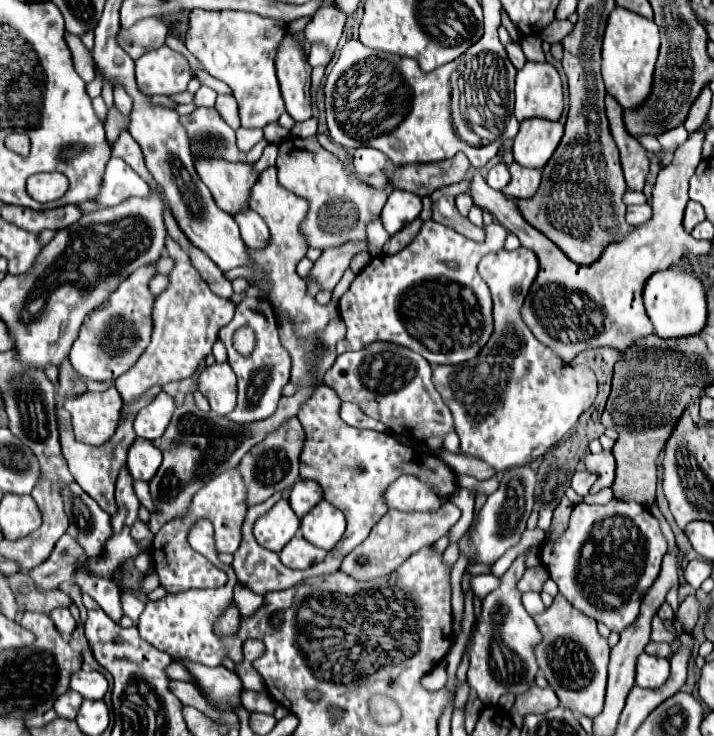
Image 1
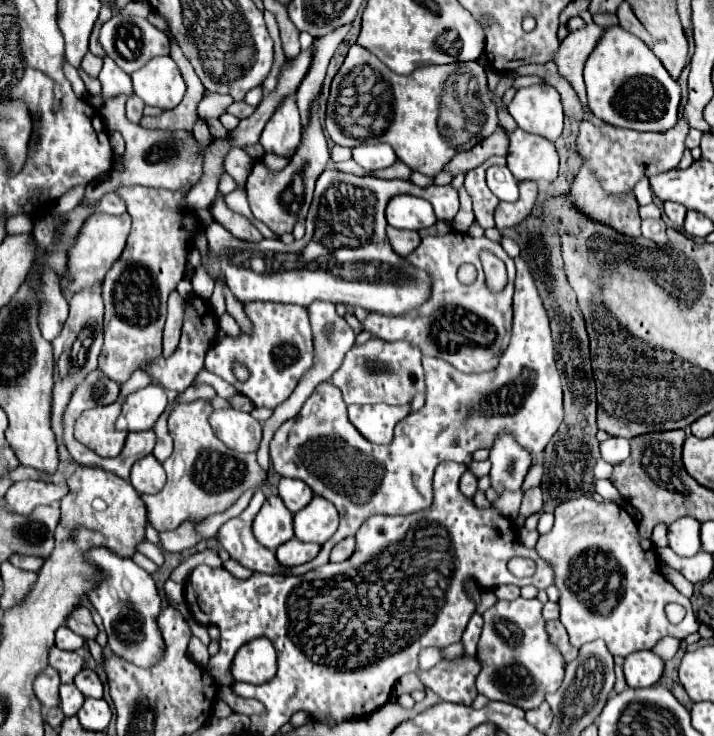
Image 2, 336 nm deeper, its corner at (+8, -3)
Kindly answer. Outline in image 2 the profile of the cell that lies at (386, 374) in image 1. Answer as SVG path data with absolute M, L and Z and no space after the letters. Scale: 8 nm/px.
M370 339L364 345L354 345L346 357L340 369L332 375L332 385L336 385L346 405L358 403L388 403L388 405L410 405L416 393L424 393L424 373L422 373L422 353L420 349L412 347L406 341L388 343L382 339Z

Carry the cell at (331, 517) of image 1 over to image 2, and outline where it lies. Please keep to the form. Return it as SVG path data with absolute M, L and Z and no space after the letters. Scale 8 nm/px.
M314 495L314 499L294 515L294 535L300 541L326 543L338 529L338 511L324 497Z

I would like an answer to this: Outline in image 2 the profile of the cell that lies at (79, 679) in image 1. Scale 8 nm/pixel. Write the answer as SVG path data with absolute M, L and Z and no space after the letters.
M82 669L76 677L74 677L74 685L80 689L80 693L84 697L94 697L94 699L102 699L102 681L98 679L98 675L92 669Z

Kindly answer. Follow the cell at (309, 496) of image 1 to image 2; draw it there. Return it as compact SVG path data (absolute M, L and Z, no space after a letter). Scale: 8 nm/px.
M288 477L280 479L278 491L280 491L280 497L282 497L284 505L286 505L292 513L300 511L300 509L302 509L304 505L308 505L310 499L314 497L312 489L310 489L304 481L300 481L300 479L288 479Z

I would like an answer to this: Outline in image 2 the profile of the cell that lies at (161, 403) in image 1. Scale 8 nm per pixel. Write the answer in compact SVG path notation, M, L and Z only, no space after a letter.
M158 383L130 393L122 405L116 427L122 431L148 431L166 409L166 393Z

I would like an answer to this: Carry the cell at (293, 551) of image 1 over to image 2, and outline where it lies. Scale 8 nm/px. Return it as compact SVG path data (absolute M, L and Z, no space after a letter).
M296 537L290 539L288 543L282 543L282 547L276 551L276 557L280 565L284 567L296 567L306 561L312 561L320 551L320 545L316 543L302 543Z

